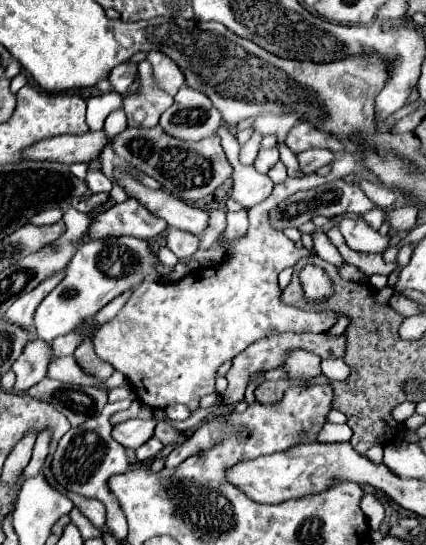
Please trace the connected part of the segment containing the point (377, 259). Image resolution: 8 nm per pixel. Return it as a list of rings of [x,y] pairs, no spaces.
[[[334,225],[328,233],[330,241],[336,245],[336,249],[340,251],[342,259],[350,265],[356,265],[360,271],[364,271],[366,275],[374,275],[374,273],[380,273],[380,275],[388,275],[396,269],[396,263],[384,263],[382,255],[378,253],[358,253],[358,251],[352,251],[346,243],[344,243],[344,237],[338,229],[338,225]]]

